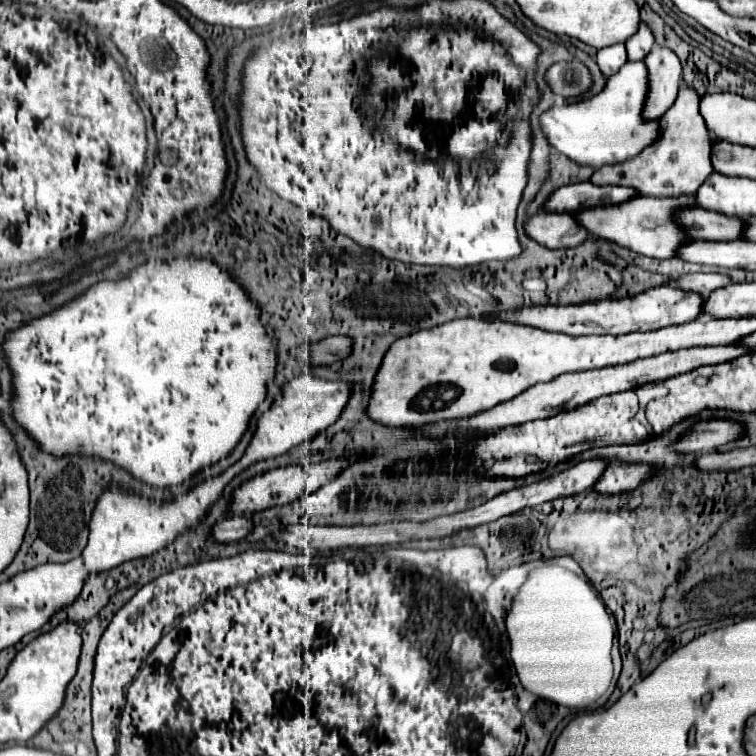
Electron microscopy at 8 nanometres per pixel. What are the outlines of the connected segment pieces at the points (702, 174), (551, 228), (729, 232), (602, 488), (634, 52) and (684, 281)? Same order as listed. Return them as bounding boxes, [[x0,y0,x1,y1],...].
[[591,83,713,197],[525,211,587,249],[677,207,747,241],[593,463,651,493],[625,21,655,61],[677,273,731,297]]

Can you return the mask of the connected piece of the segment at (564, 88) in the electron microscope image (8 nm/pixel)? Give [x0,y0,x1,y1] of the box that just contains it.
[547,59,591,99]

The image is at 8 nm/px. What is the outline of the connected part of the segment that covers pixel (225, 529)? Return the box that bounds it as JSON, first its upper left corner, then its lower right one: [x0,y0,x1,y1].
[213,515,253,543]

